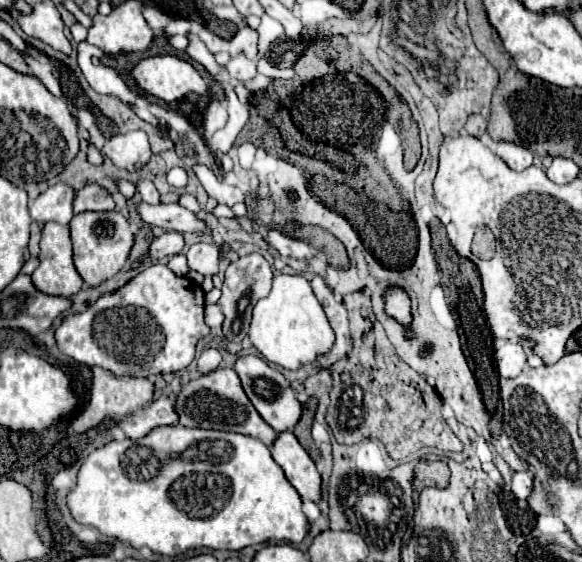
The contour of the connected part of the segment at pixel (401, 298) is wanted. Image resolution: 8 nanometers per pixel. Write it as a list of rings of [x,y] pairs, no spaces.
[[[390,285],[384,291],[384,309],[386,315],[390,315],[394,321],[398,321],[400,325],[406,327],[406,337],[410,339],[414,333],[410,331],[410,323],[412,323],[412,309],[410,309],[410,295],[406,293],[406,289],[398,287],[398,285]]]

